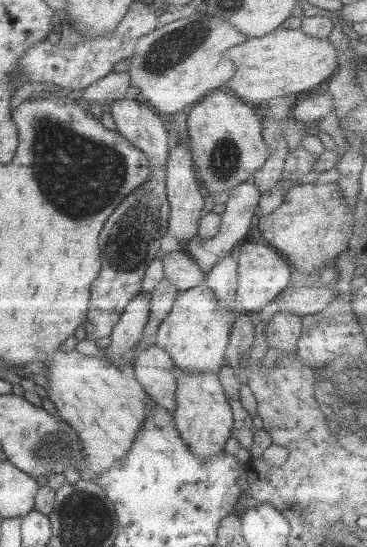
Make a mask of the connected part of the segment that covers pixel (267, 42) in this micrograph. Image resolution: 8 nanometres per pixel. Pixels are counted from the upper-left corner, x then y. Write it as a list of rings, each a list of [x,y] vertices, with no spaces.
[[[279,27],[262,36],[262,38],[248,38],[238,46],[224,50],[222,56],[232,60],[236,78],[232,76],[226,86],[242,102],[265,105],[272,96],[299,95],[305,91],[324,84],[337,68],[340,53],[334,49],[334,44],[328,39],[318,39],[314,36],[302,34],[300,29],[284,29]]]

